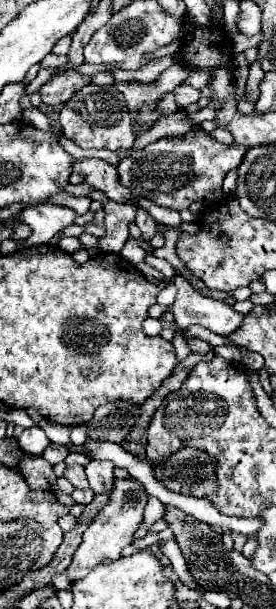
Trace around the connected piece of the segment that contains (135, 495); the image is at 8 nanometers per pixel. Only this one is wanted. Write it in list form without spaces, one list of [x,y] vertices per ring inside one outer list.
[[[128,477],[128,479],[116,479],[114,489],[110,493],[110,501],[94,517],[94,521],[90,523],[90,527],[84,531],[84,539],[82,539],[80,547],[76,549],[76,553],[74,553],[72,565],[66,569],[70,581],[86,577],[104,559],[118,559],[120,557],[122,549],[132,543],[132,535],[134,535],[134,531],[142,523],[142,513],[144,513],[146,503],[148,503],[148,495],[146,495],[146,491],[144,491],[144,487],[142,487],[140,481],[136,481],[132,477]]]

